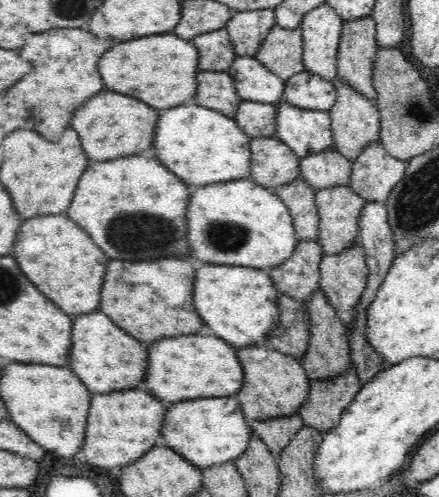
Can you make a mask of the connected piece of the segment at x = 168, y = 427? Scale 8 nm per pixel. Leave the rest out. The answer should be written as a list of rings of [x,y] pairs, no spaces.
[[[234,395],[225,397],[208,397],[205,399],[183,400],[167,404],[161,428],[162,442],[188,462],[204,467],[221,465],[234,461],[247,450],[251,434],[238,399]]]

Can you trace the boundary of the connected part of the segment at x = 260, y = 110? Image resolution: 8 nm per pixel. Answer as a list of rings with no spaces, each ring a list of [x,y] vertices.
[[[242,99],[233,118],[248,137],[274,137],[276,134],[276,106]]]

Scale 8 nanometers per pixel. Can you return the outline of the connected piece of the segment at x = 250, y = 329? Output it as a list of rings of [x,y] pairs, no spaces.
[[[197,264],[193,305],[203,324],[234,348],[265,345],[279,325],[277,296],[280,290],[263,271],[252,267]]]

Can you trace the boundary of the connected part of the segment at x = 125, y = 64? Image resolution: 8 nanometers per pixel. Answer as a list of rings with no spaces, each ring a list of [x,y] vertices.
[[[170,32],[138,37],[112,46],[100,59],[98,71],[106,88],[163,110],[193,102],[198,91],[198,65],[199,53],[195,45]]]

